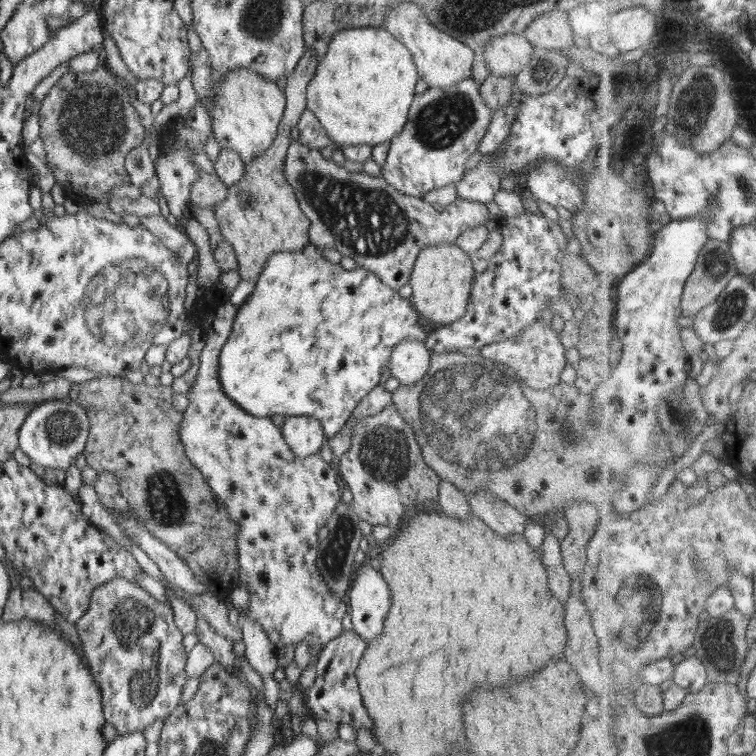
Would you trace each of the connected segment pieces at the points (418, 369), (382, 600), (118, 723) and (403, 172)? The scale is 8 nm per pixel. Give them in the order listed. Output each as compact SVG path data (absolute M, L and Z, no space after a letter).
M402 339L390 353L389 368L392 377L396 378L401 385L415 384L429 370L431 354L425 342Z
M360 565L348 592L352 630L367 643L382 632L382 622L390 608L390 588L380 571Z
M116 578L94 588L86 614L75 624L89 668L101 689L104 718L114 726L116 735L143 732L154 720L164 720L181 703L182 690L189 679L185 671L187 653L182 643L184 634L174 622L170 602L161 603L138 584Z
M472 77L464 78L454 86L429 87L422 94L415 94L402 132L391 140L388 157L382 166L381 177L398 192L413 197L423 197L432 189L458 183L466 173L468 157L477 152L478 145L486 136L486 129L490 125L492 116L492 110L484 104L480 96L480 85Z

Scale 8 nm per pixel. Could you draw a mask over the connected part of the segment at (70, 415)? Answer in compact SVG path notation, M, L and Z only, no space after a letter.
M69 399L35 405L19 429L19 448L34 464L67 470L86 445L89 430L87 417L84 408Z

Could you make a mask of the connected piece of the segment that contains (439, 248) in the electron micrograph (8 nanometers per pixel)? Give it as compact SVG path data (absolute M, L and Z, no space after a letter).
M456 242L423 248L418 253L409 280L412 287L410 301L415 312L442 325L448 325L462 318L467 311L471 296L470 282L473 282L475 274L470 255L466 254Z

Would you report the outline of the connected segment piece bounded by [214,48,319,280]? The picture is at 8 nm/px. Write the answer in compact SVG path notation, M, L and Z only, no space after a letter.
M310 48L306 49L292 75L287 78L283 90L286 106L276 139L264 153L245 164L242 179L227 187L226 200L216 203L214 208L220 232L234 249L239 274L244 280L256 280L272 253L297 251L309 243L310 219L300 209L296 193L284 175L284 169L287 150L292 142L290 130L297 126L300 116L307 109L307 88L318 65L316 54Z

